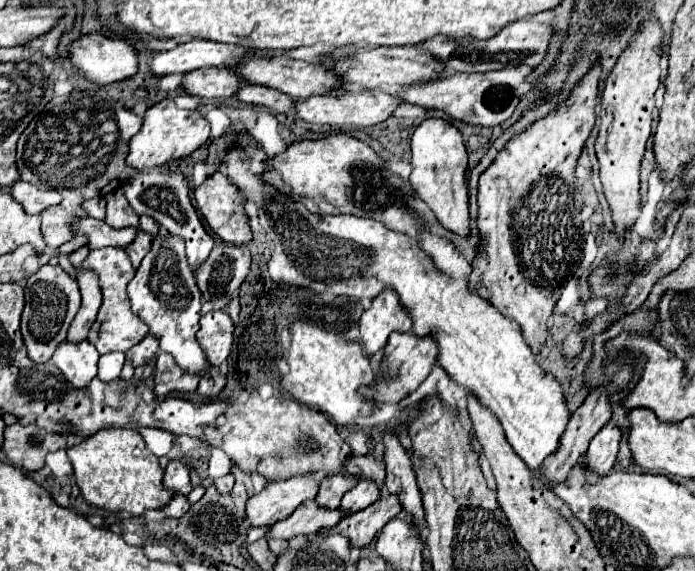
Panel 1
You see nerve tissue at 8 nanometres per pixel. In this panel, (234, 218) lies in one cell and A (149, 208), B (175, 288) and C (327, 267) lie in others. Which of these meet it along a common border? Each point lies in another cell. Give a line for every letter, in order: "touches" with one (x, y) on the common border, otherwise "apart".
A: touches (197, 210)
B: apart
C: touches (233, 183)

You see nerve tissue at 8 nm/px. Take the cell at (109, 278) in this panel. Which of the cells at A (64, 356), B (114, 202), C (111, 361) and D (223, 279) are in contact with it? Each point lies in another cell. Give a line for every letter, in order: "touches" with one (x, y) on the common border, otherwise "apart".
A: touches (94, 346)
B: apart
C: touches (113, 351)
D: apart

